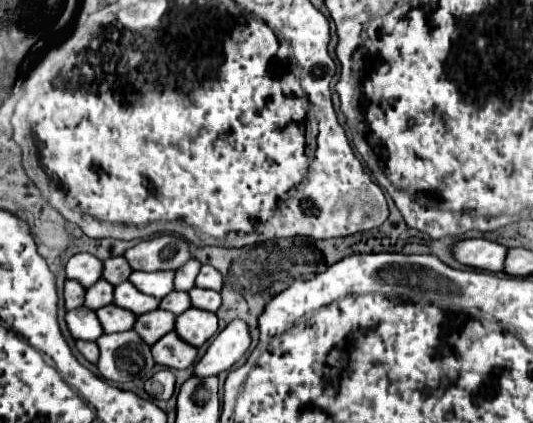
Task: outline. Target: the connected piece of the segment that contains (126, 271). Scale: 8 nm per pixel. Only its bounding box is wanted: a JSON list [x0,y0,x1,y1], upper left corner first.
[101,257,131,287]

